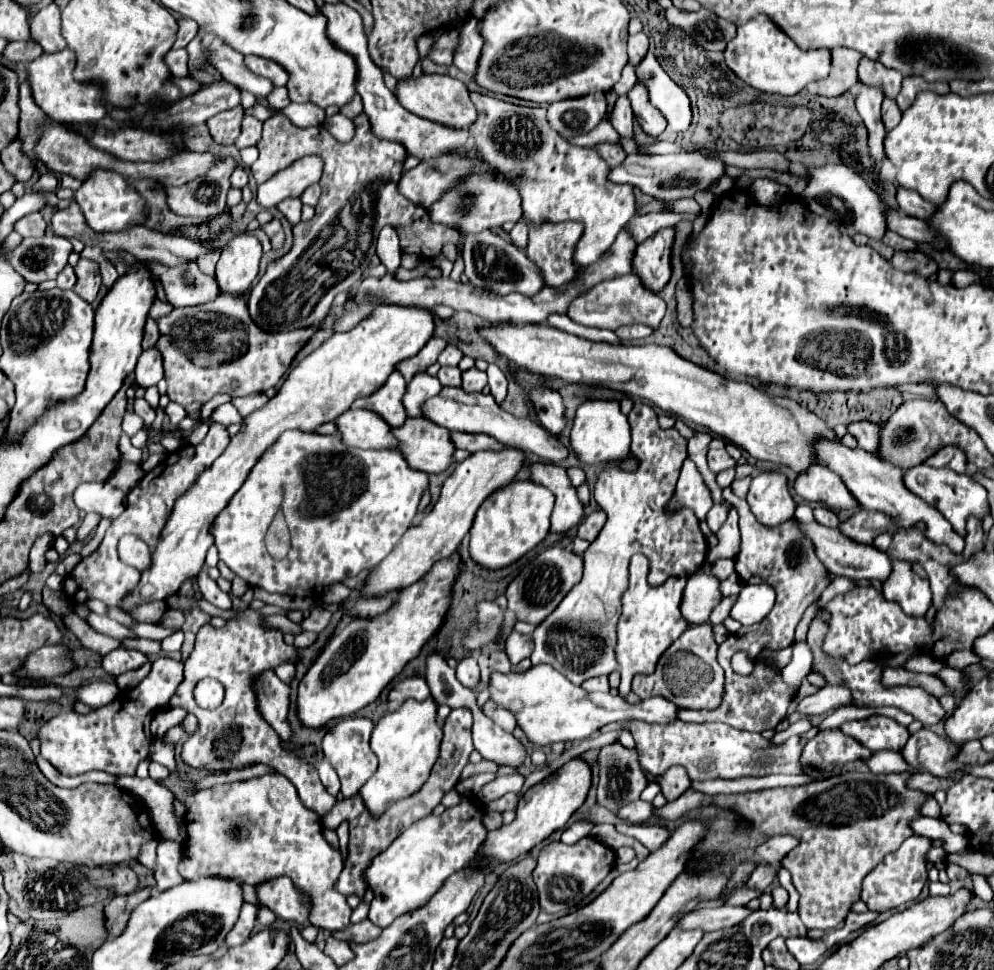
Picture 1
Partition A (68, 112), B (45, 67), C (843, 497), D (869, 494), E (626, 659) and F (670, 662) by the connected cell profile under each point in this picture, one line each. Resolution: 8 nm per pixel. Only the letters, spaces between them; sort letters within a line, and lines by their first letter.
A B
C
D
E
F

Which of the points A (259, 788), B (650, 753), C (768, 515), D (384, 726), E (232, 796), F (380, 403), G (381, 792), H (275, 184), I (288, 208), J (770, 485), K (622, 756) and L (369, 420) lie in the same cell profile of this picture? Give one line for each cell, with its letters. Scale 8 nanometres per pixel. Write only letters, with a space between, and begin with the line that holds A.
A E
B
C J
D G
F
H
I
K
L

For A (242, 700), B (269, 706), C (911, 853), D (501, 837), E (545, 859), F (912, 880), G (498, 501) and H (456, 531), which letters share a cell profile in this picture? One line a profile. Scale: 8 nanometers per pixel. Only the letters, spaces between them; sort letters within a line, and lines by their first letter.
A
B
C F
D
E
G
H

